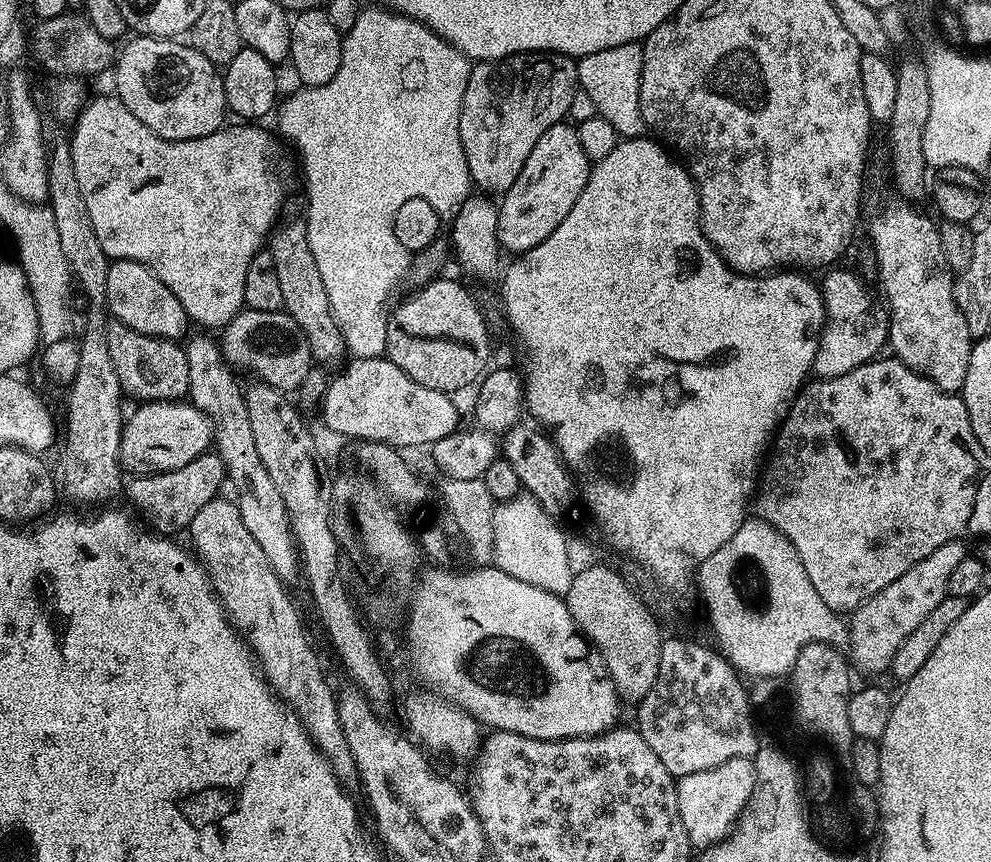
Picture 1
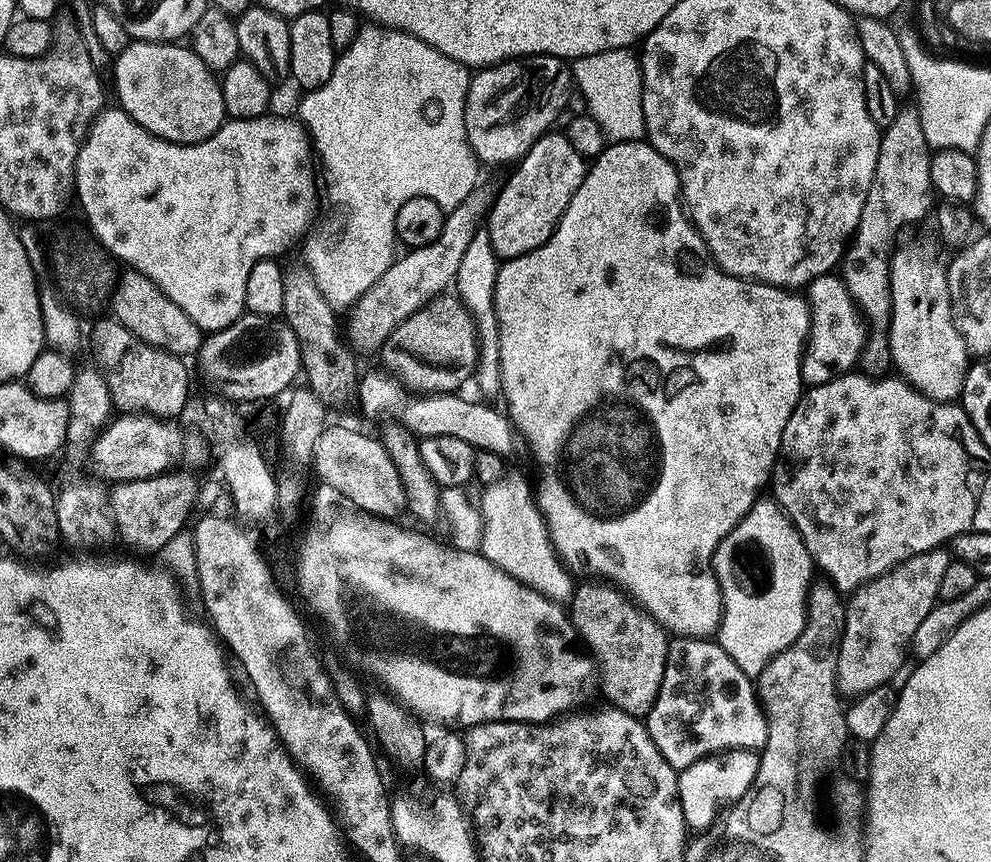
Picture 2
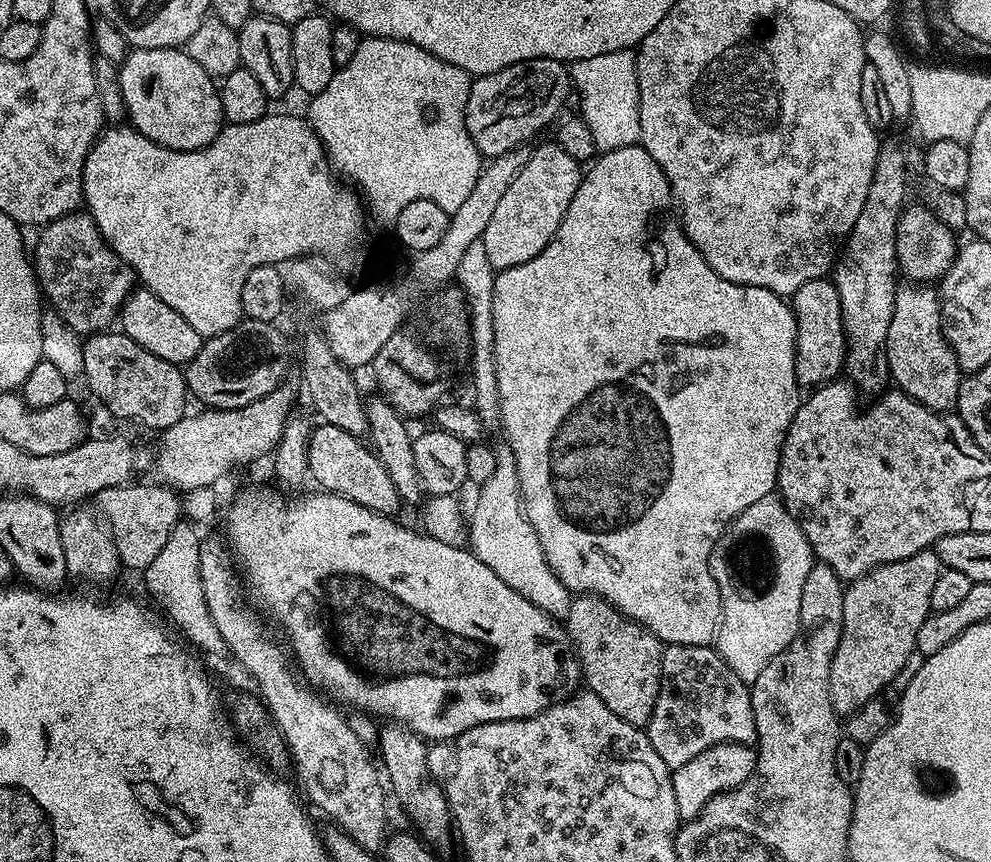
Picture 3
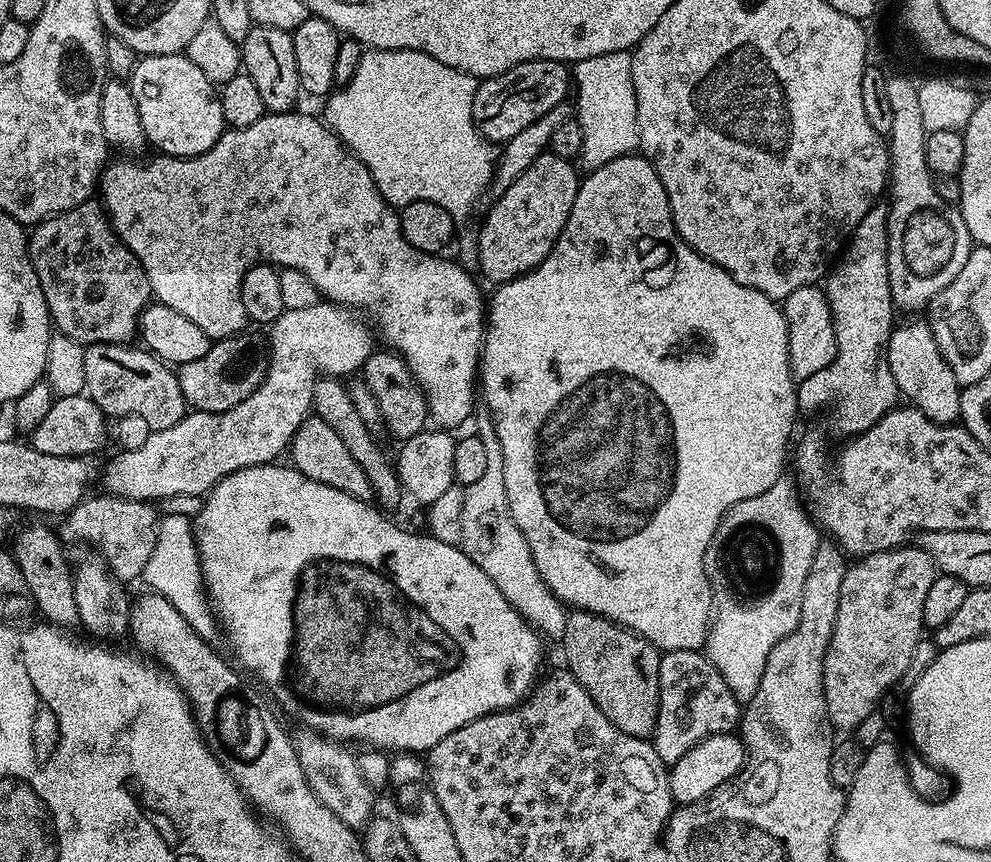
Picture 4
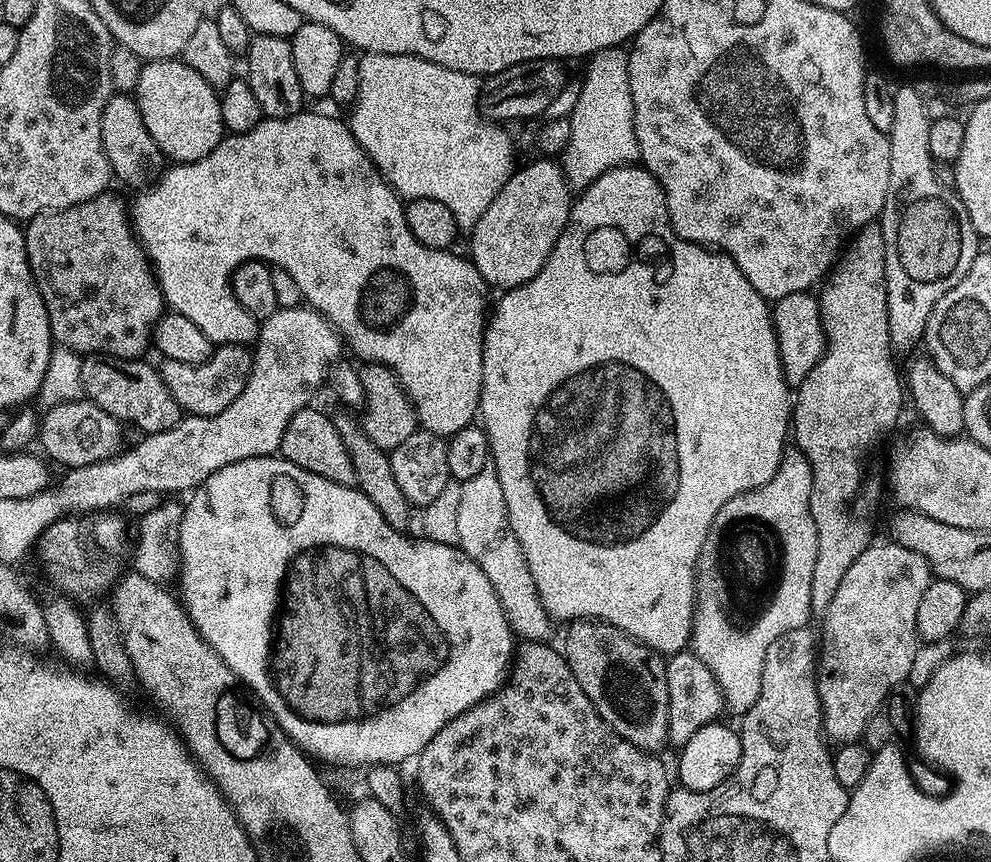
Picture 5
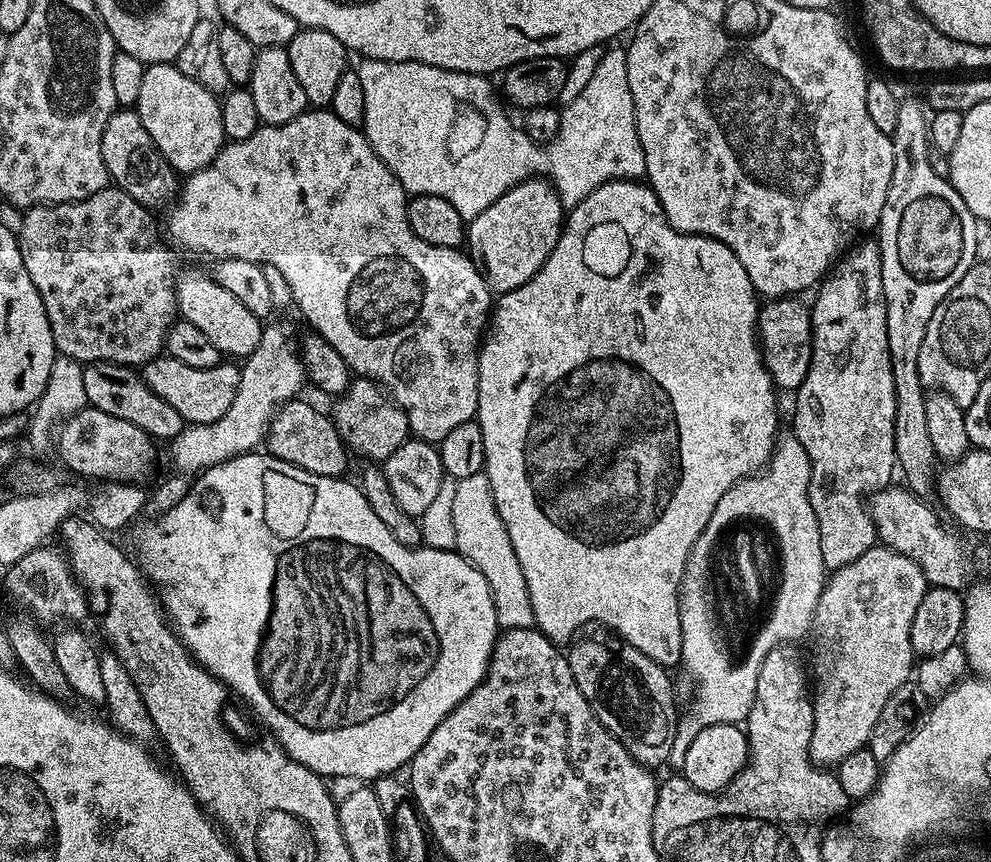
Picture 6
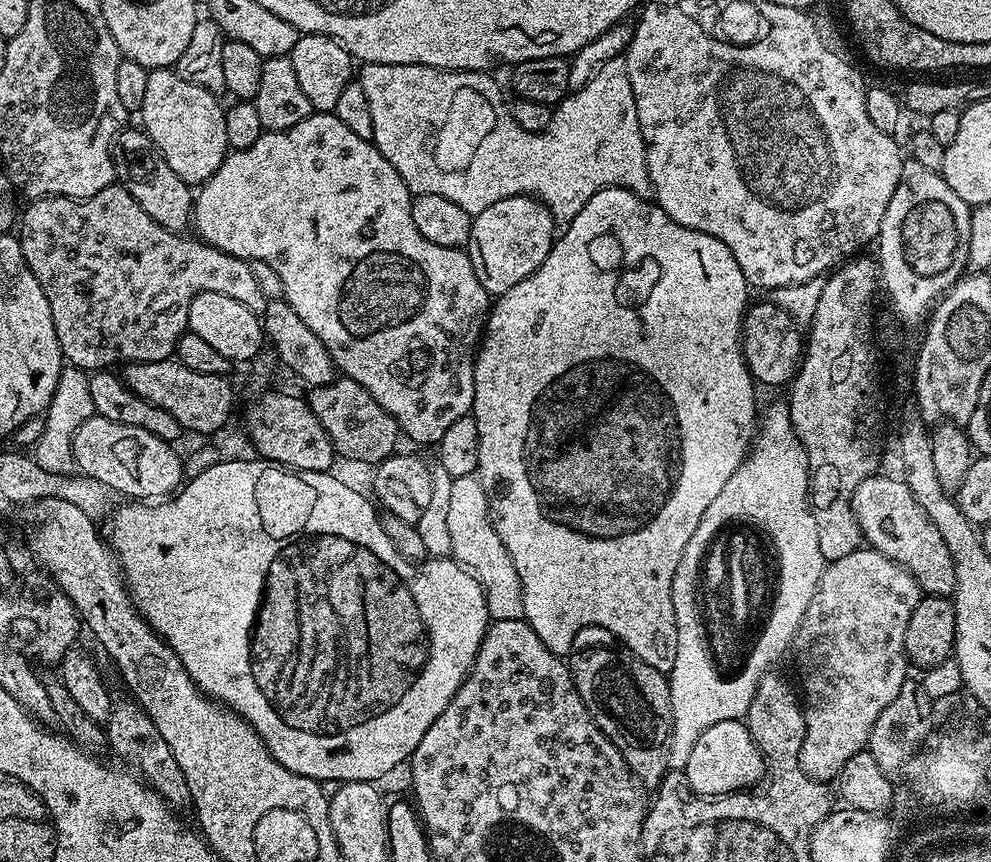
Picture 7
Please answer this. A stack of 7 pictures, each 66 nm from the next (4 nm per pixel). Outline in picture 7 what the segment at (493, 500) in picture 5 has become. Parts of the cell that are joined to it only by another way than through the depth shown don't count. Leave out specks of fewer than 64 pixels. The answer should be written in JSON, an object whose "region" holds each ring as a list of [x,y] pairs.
{"region":[[[479,475],[453,476],[450,510],[447,511],[447,525],[450,528],[451,559],[467,568],[482,586],[486,598],[486,610],[489,621],[523,620],[522,582],[518,582],[518,570],[498,538],[492,519],[488,513],[486,490],[482,490]]]}

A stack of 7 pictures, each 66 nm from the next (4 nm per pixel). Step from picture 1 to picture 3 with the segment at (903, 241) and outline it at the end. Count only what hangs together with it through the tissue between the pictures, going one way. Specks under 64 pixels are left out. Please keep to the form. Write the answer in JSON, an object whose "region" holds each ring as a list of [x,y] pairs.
{"region":[[[932,286],[897,287],[890,330],[886,334],[886,358],[891,383],[922,406],[936,412],[955,409],[962,373],[956,352],[944,332],[940,293]]]}

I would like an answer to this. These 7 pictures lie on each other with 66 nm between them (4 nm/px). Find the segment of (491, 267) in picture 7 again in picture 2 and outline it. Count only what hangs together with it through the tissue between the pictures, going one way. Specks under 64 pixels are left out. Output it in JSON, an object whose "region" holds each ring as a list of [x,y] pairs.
{"region":[[[549,130],[530,146],[530,150],[511,169],[512,177],[504,184],[501,192],[495,193],[492,207],[486,214],[486,229],[493,250],[501,261],[513,260],[530,250],[538,250],[542,242],[554,234],[574,190],[582,186],[586,171],[585,157],[570,146],[563,131]]]}

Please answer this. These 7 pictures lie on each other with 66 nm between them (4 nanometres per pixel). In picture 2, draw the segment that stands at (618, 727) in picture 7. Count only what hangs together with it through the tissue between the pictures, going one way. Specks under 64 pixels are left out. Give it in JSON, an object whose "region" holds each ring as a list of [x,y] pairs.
{"region":[[[588,578],[585,584],[575,585],[570,619],[583,647],[598,665],[598,688],[604,691],[605,701],[631,716],[647,717],[662,686],[669,633],[627,592],[600,578]]]}

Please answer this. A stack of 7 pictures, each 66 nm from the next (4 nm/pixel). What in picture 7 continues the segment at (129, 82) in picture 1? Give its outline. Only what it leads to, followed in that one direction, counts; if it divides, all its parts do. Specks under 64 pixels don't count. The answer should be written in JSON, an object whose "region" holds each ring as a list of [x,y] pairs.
{"region":[[[153,68],[149,71],[146,82],[146,98],[142,102],[138,113],[143,131],[147,133],[154,146],[160,151],[167,165],[174,170],[189,186],[205,184],[213,174],[222,166],[224,157],[230,149],[226,138],[226,108],[219,104],[213,93],[202,90],[202,86],[194,86],[194,82],[186,82],[172,68]]]}

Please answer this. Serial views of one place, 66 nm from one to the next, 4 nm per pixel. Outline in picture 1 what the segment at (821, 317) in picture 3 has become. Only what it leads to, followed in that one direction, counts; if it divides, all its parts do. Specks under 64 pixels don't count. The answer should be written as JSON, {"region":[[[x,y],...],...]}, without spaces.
{"region":[[[829,267],[822,279],[824,331],[820,333],[820,345],[812,363],[812,372],[822,380],[838,378],[838,374],[850,374],[850,370],[877,359],[888,344],[890,313],[887,307],[872,297],[871,290],[864,285],[858,273],[840,267]]]}

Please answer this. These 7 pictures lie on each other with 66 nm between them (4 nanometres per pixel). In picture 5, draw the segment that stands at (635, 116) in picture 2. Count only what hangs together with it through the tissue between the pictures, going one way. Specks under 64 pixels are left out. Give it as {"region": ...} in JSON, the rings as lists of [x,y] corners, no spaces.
{"region":[[[623,47],[607,48],[606,50],[598,50],[594,55],[587,57],[586,64],[588,69],[585,70],[584,76],[580,80],[580,93],[578,94],[578,102],[574,106],[572,115],[570,117],[572,125],[570,126],[570,142],[564,148],[562,153],[562,167],[564,169],[564,177],[568,180],[569,185],[573,189],[583,190],[592,184],[602,174],[606,174],[615,168],[622,168],[625,164],[631,164],[640,155],[638,150],[638,142],[634,134],[634,102],[630,98],[630,70],[628,69],[628,54]]]}

